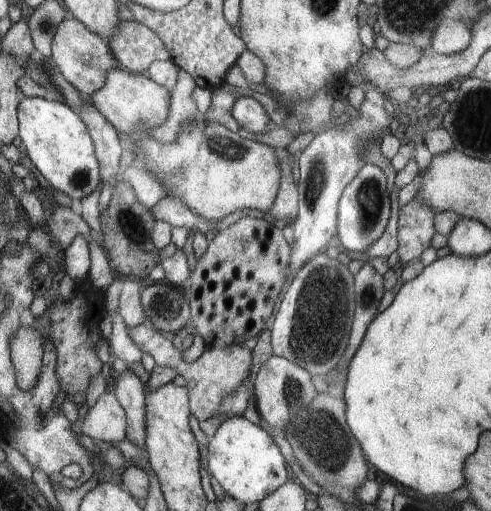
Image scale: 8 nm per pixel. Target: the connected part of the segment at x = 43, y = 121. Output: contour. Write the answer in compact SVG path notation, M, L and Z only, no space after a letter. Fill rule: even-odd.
M22 96L17 105L18 137L38 173L47 183L77 203L99 182L93 141L80 116L62 101Z

